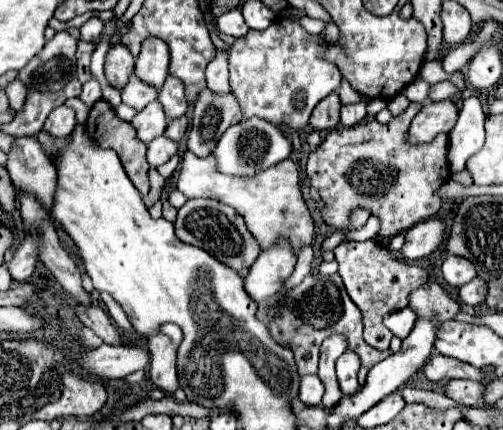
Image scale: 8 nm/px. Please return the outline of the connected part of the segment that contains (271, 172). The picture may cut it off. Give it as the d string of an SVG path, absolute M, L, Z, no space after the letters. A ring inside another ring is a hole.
M186 151L176 189L182 191L188 199L216 199L236 209L244 217L248 231L260 243L260 249L270 249L278 243L280 237L286 237L292 245L292 251L298 255L302 247L310 245L314 239L312 217L306 207L306 201L302 199L300 185L298 185L298 167L292 159L280 161L278 165L262 171L258 177L238 179L238 177L218 173L214 169L212 155L196 157L194 153Z

